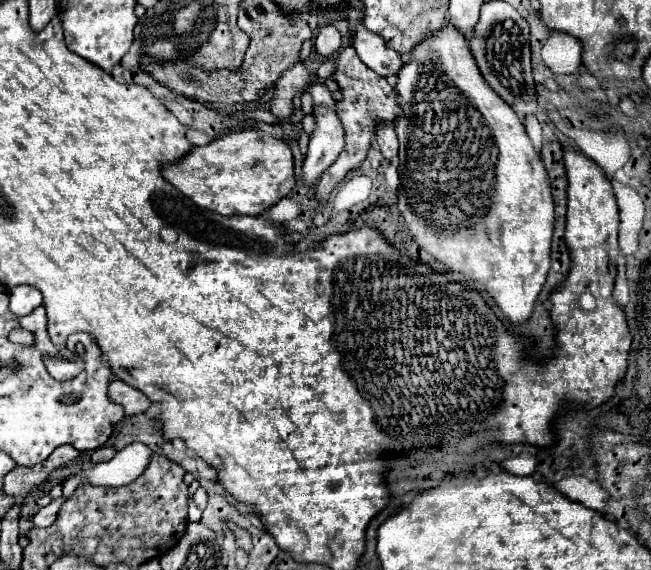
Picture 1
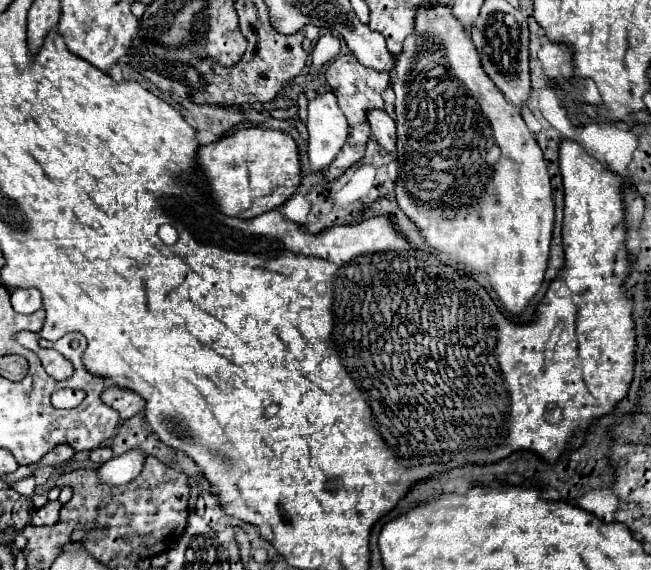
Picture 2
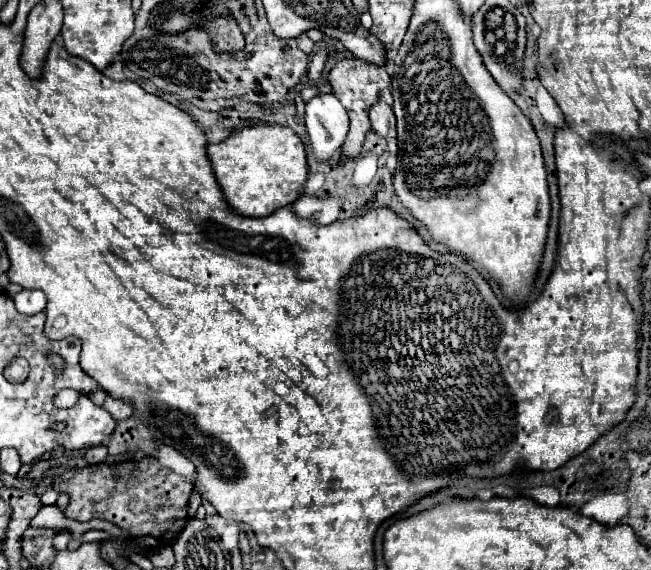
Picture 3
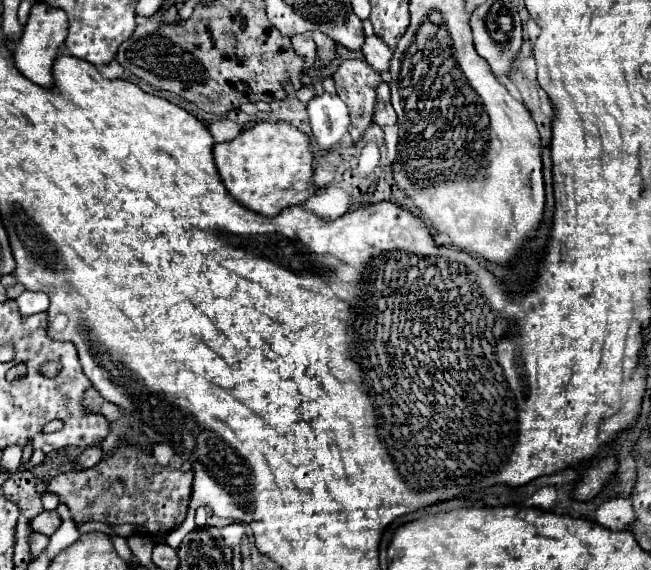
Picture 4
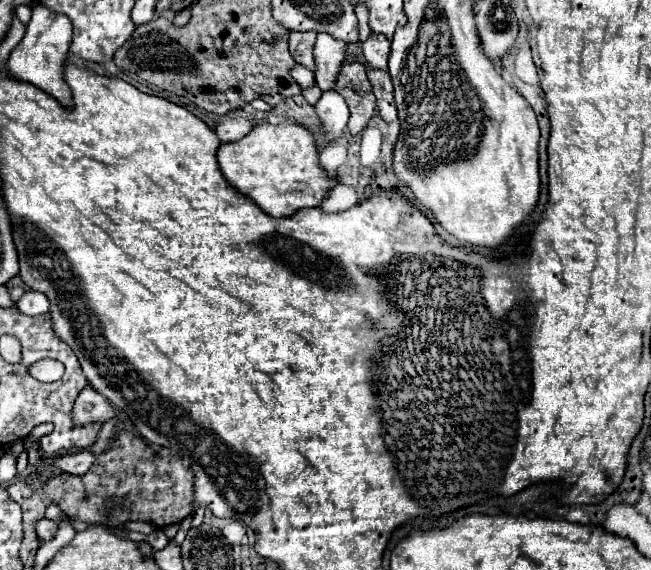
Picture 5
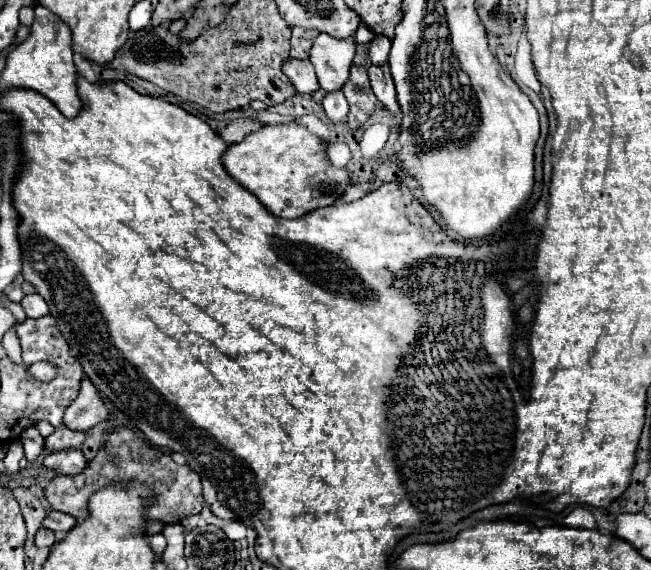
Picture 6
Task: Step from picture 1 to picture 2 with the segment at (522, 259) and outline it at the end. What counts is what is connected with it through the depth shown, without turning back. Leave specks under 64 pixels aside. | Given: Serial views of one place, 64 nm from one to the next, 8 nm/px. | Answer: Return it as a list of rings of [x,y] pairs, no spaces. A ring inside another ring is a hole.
[[[436,6],[432,10],[420,10],[416,16],[416,32],[404,42],[404,52],[398,54],[396,62],[396,82],[392,84],[396,92],[396,126],[398,126],[398,182],[396,182],[396,198],[400,210],[416,224],[428,246],[446,258],[450,264],[460,264],[466,272],[484,274],[496,292],[498,300],[506,308],[510,316],[520,316],[528,302],[534,298],[538,288],[542,286],[544,272],[548,268],[548,256],[550,256],[550,240],[552,240],[552,226],[554,226],[554,200],[552,200],[552,188],[550,188],[550,176],[546,170],[546,162],[542,156],[540,146],[532,138],[530,130],[526,128],[520,112],[512,108],[496,88],[492,88],[492,80],[484,76],[484,70],[480,68],[480,58],[476,56],[476,48],[470,40],[470,36],[460,28],[460,22],[452,16],[450,8]]]

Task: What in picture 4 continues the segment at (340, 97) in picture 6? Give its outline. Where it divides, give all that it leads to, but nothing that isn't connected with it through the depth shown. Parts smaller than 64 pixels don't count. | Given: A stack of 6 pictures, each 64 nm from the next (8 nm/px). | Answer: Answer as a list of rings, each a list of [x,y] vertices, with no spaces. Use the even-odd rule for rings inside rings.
[[[324,92],[322,96],[316,96],[306,106],[310,116],[310,126],[314,140],[322,152],[332,150],[344,134],[348,132],[348,108],[346,104],[336,96]]]

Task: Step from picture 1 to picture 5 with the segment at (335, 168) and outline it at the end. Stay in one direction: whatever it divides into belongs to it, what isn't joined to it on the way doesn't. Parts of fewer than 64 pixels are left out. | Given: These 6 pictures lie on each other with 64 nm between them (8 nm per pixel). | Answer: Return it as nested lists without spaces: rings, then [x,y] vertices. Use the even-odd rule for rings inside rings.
[[[360,62],[344,64],[334,90],[346,100],[350,108],[350,122],[348,130],[350,134],[360,134],[368,120],[376,114],[376,98],[372,94],[372,84],[368,80],[368,70]]]

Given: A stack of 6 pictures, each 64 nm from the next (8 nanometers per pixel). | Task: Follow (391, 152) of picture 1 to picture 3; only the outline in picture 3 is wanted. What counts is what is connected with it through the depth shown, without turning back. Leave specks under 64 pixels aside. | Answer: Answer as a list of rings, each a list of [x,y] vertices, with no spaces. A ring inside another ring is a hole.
[[[380,100],[380,104],[374,104],[370,108],[370,122],[372,122],[372,130],[388,140],[388,138],[396,138],[396,118],[392,108]]]

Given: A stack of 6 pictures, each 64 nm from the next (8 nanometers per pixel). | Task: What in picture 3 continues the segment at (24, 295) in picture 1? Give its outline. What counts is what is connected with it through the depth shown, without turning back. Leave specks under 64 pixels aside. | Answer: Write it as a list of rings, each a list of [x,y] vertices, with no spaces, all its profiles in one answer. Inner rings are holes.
[[[22,290],[16,296],[12,296],[16,310],[22,314],[36,314],[46,308],[46,296],[40,290]]]

